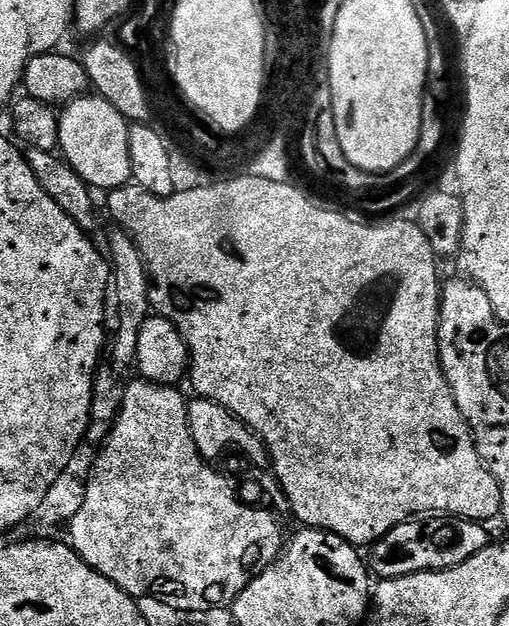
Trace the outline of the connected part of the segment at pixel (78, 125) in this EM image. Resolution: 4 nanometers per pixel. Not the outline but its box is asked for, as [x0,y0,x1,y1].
[59,96,132,192]

